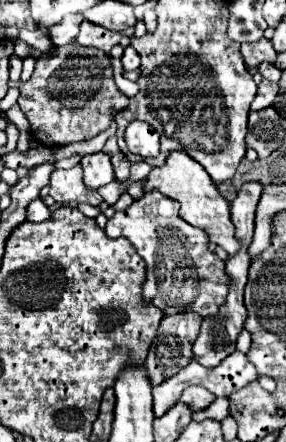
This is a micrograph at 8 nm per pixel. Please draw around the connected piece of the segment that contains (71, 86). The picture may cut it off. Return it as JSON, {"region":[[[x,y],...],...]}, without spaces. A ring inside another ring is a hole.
{"region":[[[77,42],[65,44],[37,58],[33,76],[19,86],[19,108],[31,124],[31,136],[43,146],[67,146],[89,140],[111,124],[111,114],[127,106],[127,96],[113,82],[113,66],[103,50],[85,48]]]}

